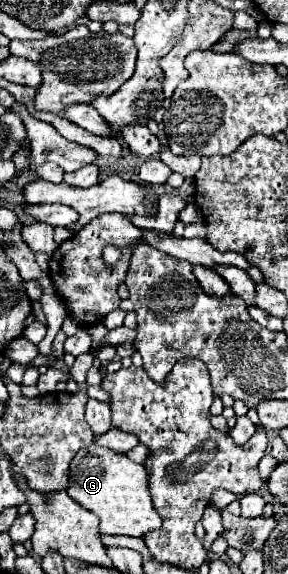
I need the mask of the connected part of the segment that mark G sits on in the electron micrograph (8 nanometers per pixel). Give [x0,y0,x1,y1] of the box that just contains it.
[67,443,161,537]

